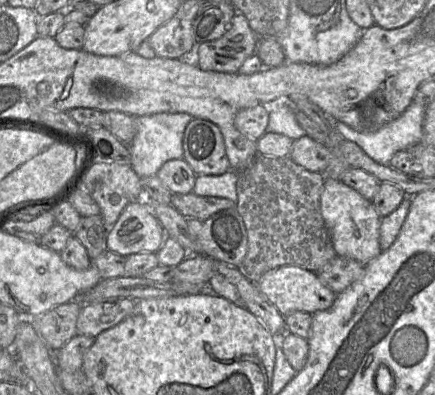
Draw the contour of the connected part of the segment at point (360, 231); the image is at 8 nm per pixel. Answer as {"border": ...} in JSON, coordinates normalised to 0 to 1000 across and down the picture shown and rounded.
{"border":[[[747,451],[736,532],[772,646],[805,651],[841,671],[878,638],[871,615],[878,552],[855,509],[837,501],[786,456]]]}

